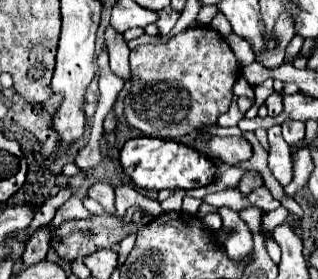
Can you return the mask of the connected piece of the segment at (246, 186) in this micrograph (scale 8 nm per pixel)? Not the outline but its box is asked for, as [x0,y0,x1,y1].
[239,170,263,196]

